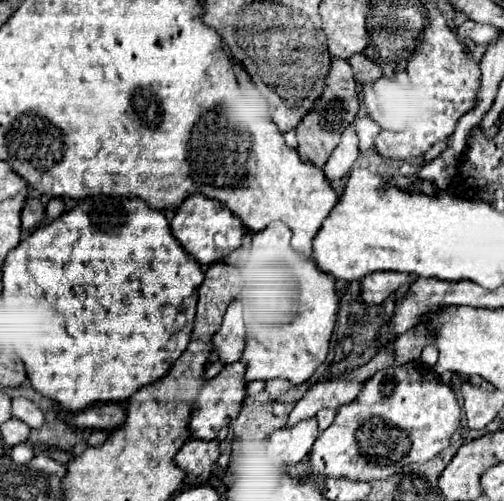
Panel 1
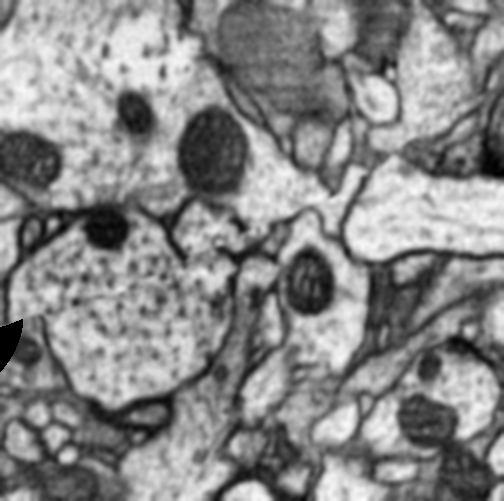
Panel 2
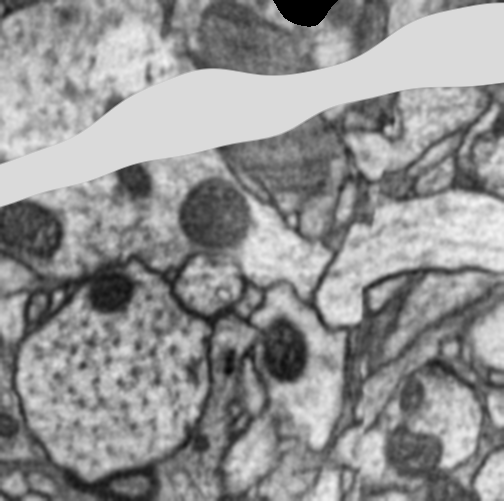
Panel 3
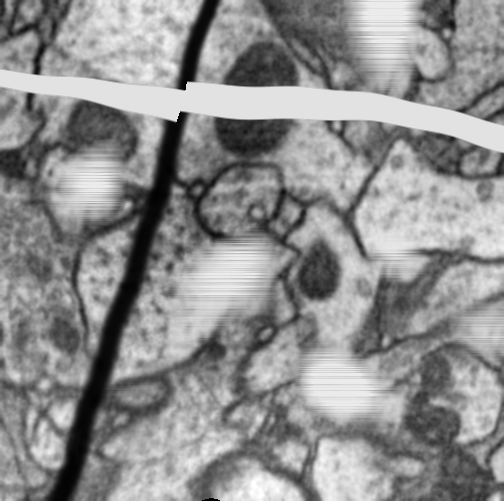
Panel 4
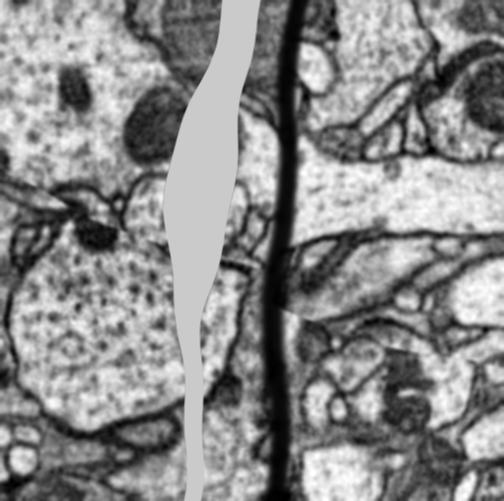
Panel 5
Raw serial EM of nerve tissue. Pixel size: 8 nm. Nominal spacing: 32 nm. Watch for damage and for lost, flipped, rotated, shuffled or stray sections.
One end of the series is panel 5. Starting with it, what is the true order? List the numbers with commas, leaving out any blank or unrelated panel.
5, 4, 3, 2, 1

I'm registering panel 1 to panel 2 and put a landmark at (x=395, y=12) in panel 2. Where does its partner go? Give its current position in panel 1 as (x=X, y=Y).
(x=409, y=18)

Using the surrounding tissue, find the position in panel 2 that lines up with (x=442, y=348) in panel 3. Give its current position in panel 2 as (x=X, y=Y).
(x=463, y=327)

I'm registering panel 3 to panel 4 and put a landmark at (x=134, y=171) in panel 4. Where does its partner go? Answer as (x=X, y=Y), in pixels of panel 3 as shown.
(x=62, y=262)

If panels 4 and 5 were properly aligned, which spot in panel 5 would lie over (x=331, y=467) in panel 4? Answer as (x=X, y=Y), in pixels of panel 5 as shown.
(x=322, y=479)

